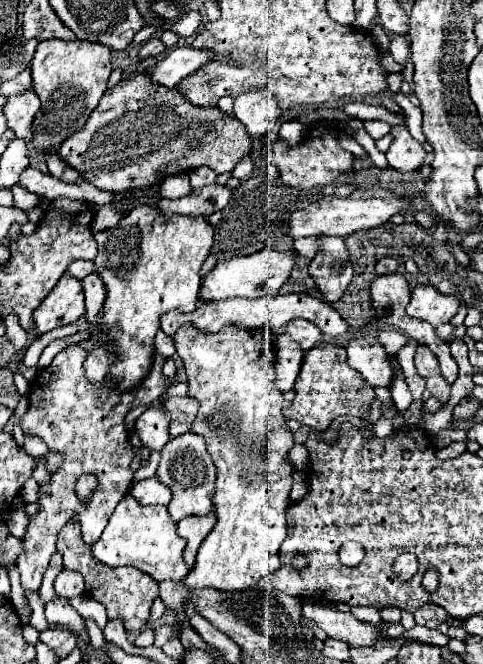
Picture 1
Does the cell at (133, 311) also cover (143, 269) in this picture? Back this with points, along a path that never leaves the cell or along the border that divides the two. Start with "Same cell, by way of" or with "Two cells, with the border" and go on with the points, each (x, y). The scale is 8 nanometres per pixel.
Same cell, by way of (138, 291)

